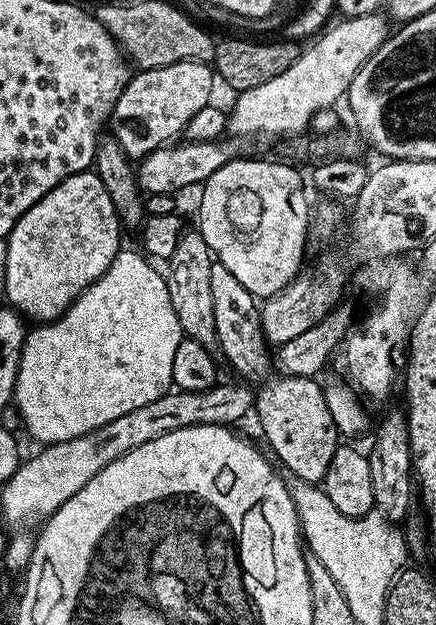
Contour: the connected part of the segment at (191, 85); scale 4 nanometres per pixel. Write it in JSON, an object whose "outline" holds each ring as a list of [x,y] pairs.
{"outline":[[[200,61],[178,62],[133,73],[112,109],[111,137],[129,160],[142,159],[159,146],[169,145],[183,135],[194,115],[213,101],[212,78],[214,82],[213,67]]]}

